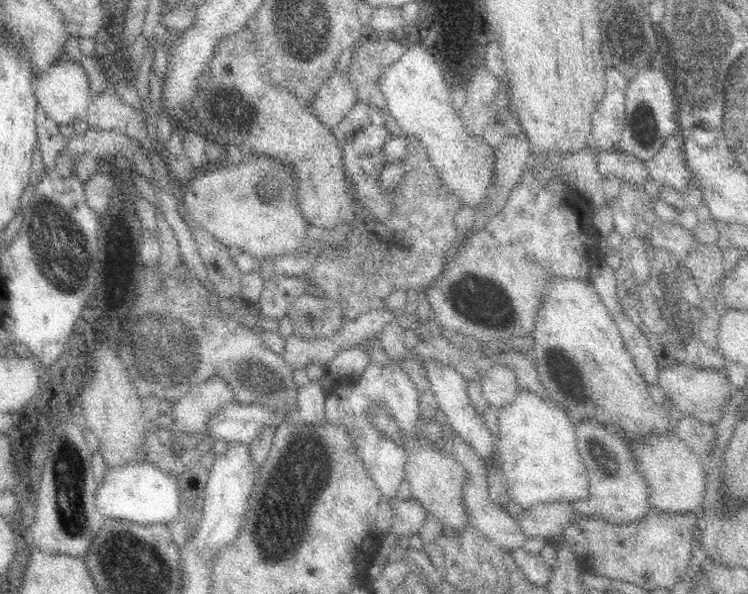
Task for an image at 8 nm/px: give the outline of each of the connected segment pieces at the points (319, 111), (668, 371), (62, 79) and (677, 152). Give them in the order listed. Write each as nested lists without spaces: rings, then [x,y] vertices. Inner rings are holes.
[[[337,70],[318,90],[317,100],[310,111],[324,126],[331,129],[359,102],[358,89],[350,81],[350,74]]]
[[[686,363],[672,364],[668,368],[660,367],[657,372],[655,386],[658,387],[665,399],[672,402],[672,408],[678,413],[700,421],[702,424],[718,423],[724,412],[726,402],[730,400],[732,385],[728,376],[719,370],[702,370],[691,367]]]
[[[68,56],[57,59],[46,70],[37,75],[36,99],[38,108],[42,109],[58,126],[82,121],[92,100],[89,93],[89,80],[86,69],[78,60]]]
[[[678,133],[667,136],[659,151],[643,163],[647,178],[659,187],[672,188],[676,194],[692,195],[692,180],[683,157],[683,141]]]

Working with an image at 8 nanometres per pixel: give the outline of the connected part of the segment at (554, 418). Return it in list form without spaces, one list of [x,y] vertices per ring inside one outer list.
[[[518,391],[514,400],[497,412],[494,420],[497,423],[494,447],[497,453],[497,464],[504,479],[504,500],[512,500],[523,509],[527,509],[536,504],[560,500],[572,503],[588,494],[587,472],[575,445],[575,424],[570,422],[570,418],[560,408],[540,402],[530,392]]]

